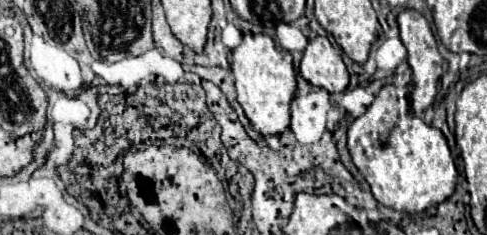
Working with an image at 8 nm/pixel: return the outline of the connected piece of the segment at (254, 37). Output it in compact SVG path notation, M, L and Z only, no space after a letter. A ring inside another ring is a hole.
M245 33L241 45L233 49L231 55L237 101L241 103L247 119L253 123L253 129L263 137L281 135L285 129L289 129L289 105L297 91L297 75L291 57L279 49L269 35L263 33Z

